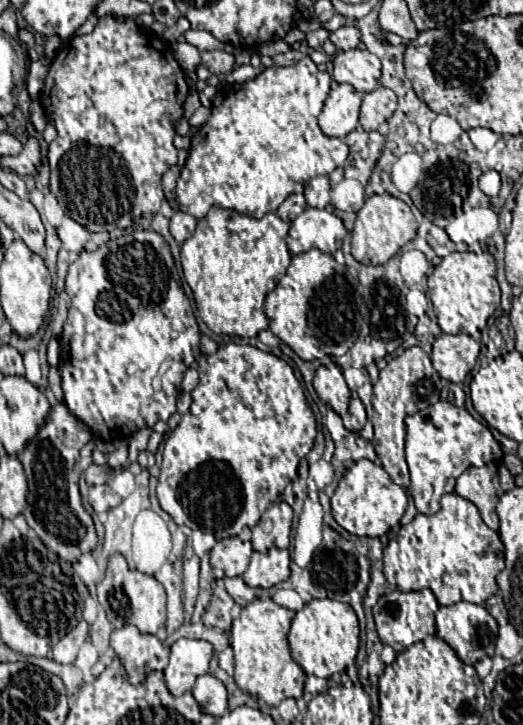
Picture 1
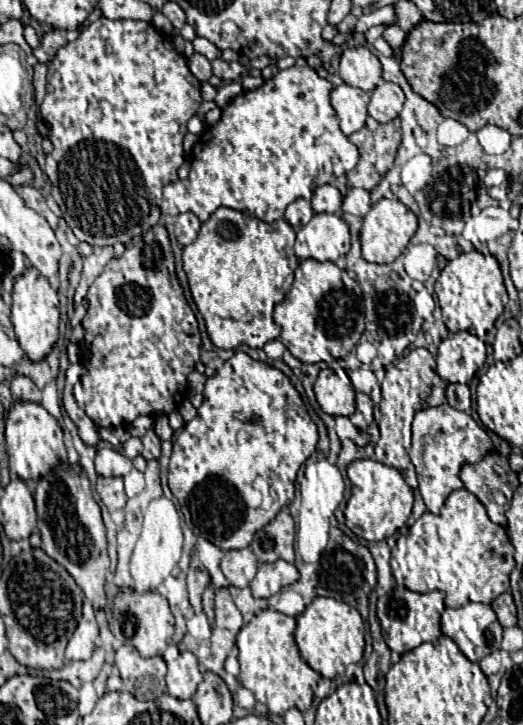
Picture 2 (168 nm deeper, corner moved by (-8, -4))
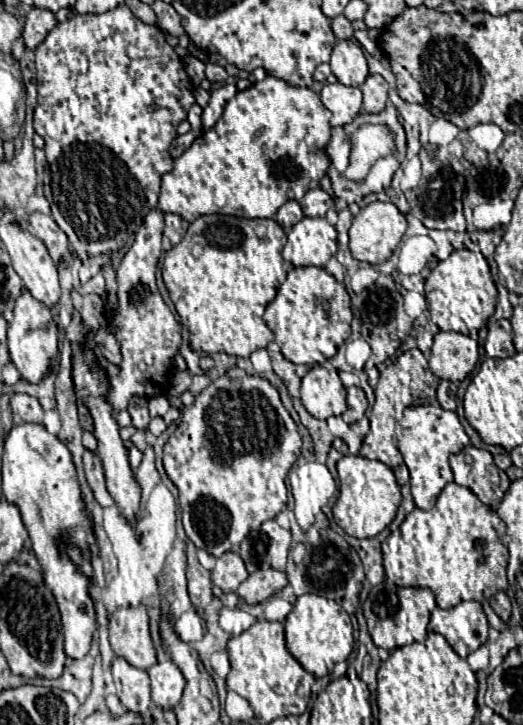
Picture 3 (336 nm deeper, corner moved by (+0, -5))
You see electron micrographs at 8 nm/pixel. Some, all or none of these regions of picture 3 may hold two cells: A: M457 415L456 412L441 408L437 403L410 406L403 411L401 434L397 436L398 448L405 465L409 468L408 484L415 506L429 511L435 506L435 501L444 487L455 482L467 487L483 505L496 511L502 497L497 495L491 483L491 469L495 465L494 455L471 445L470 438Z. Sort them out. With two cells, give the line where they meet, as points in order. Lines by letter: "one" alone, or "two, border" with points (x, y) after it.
A: two, border (470, 445), (465, 446), (458, 453), (453, 453), (448, 457), (449, 468), (454, 481)

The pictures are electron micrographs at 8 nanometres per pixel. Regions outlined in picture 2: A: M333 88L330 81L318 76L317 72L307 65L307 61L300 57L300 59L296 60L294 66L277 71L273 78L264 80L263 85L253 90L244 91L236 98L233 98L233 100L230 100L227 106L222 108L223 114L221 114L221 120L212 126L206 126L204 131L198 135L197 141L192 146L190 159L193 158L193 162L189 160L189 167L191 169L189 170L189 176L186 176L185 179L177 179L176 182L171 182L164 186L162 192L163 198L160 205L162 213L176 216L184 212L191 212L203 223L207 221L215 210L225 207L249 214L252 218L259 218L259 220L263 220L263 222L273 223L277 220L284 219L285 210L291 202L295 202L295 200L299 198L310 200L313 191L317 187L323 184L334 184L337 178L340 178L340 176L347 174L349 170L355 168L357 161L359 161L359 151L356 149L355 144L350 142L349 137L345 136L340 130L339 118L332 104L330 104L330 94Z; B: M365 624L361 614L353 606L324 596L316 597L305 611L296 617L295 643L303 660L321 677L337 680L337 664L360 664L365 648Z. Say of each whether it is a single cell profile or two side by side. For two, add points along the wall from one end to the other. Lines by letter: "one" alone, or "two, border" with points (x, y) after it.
A: one
B: one

